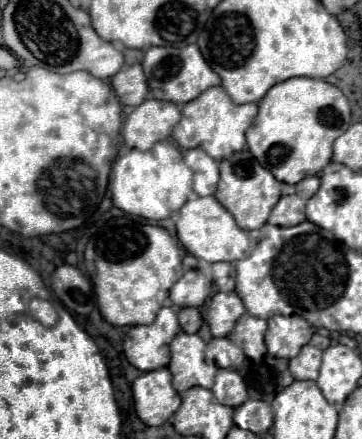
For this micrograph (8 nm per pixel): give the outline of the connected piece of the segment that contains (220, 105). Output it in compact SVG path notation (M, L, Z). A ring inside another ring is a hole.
M211 87L183 107L181 121L173 129L173 139L183 149L199 147L207 151L213 159L221 161L227 159L227 155L233 155L235 151L241 151L245 147L245 131L253 123L255 115L257 115L255 103L235 105L223 91L223 87Z

